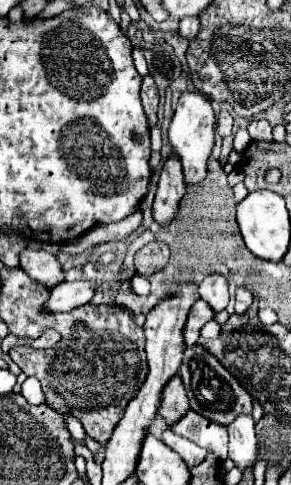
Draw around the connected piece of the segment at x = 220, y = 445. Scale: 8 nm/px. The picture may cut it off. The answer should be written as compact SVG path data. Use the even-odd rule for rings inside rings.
M190 410L180 422L176 422L172 426L172 432L210 450L218 458L218 462L226 462L226 458L228 458L228 430L224 426L218 426L216 422L210 422Z

